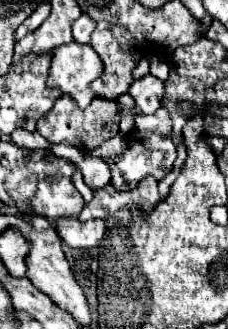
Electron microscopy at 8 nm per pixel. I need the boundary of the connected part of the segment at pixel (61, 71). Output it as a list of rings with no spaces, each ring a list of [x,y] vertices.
[[[71,42],[53,50],[47,86],[59,88],[69,94],[79,108],[85,108],[95,98],[89,84],[101,72],[103,64],[93,46]]]

